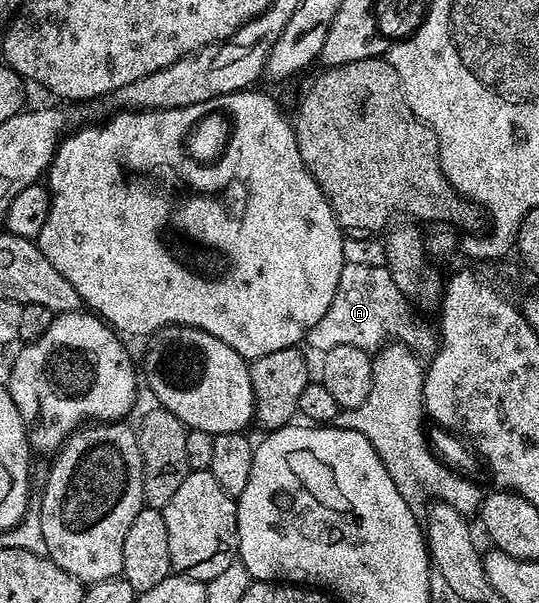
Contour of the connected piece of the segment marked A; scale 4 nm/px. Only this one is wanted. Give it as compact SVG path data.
M345 262L329 310L310 329L304 341L317 353L338 346L358 347L359 350L374 353L390 340L407 346L420 360L429 361L439 349L439 336L433 328L431 330L422 322L415 323L410 308L411 304L398 289L387 266Z

